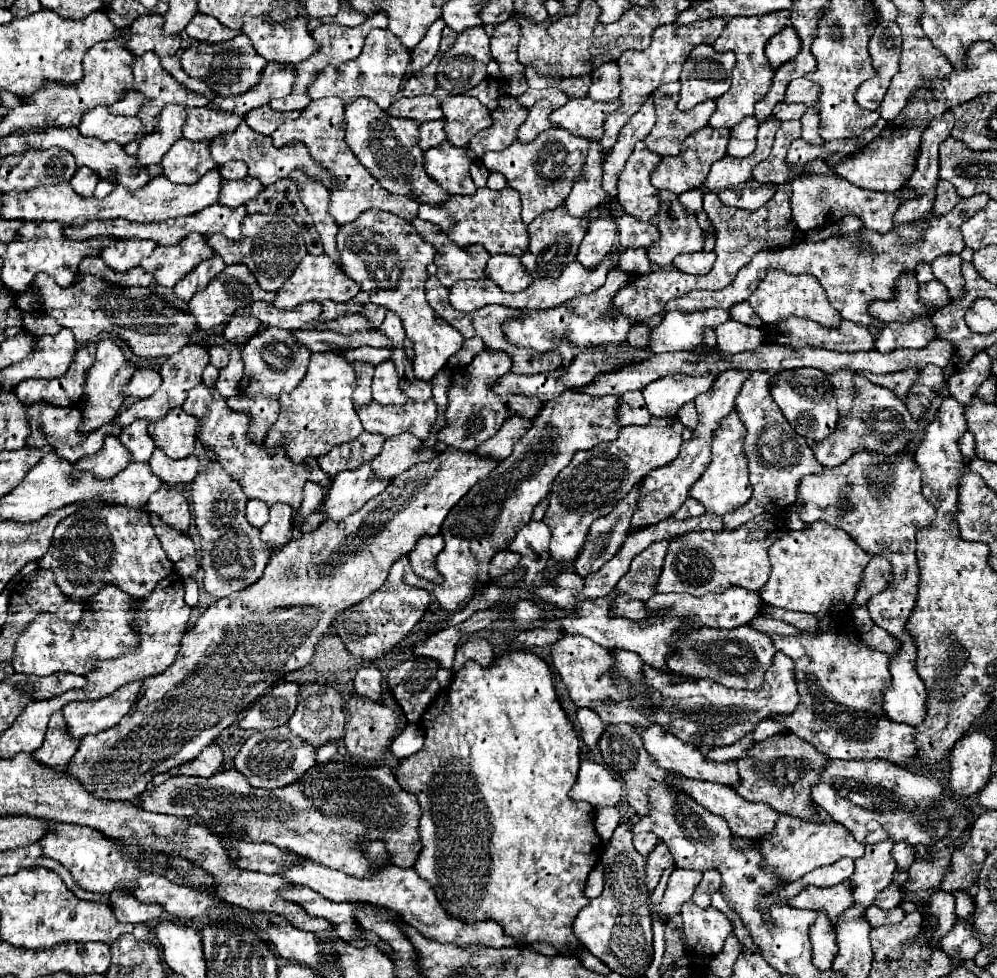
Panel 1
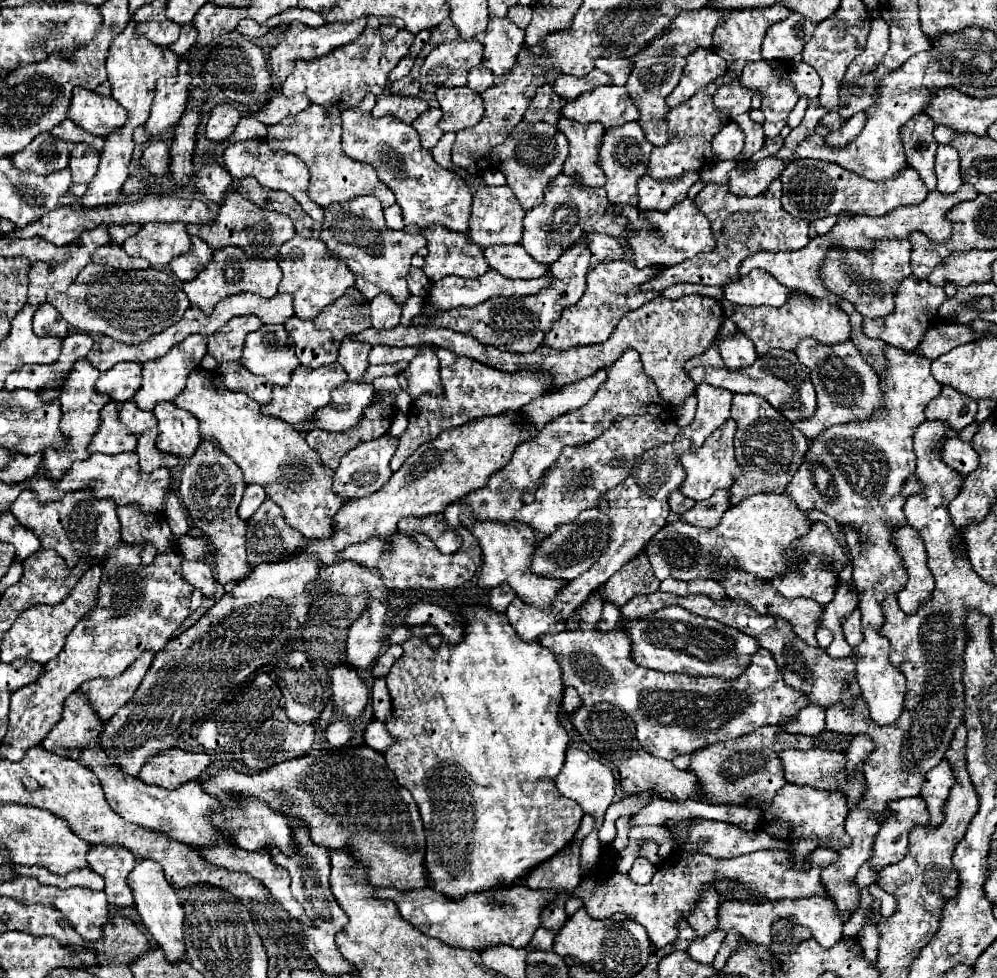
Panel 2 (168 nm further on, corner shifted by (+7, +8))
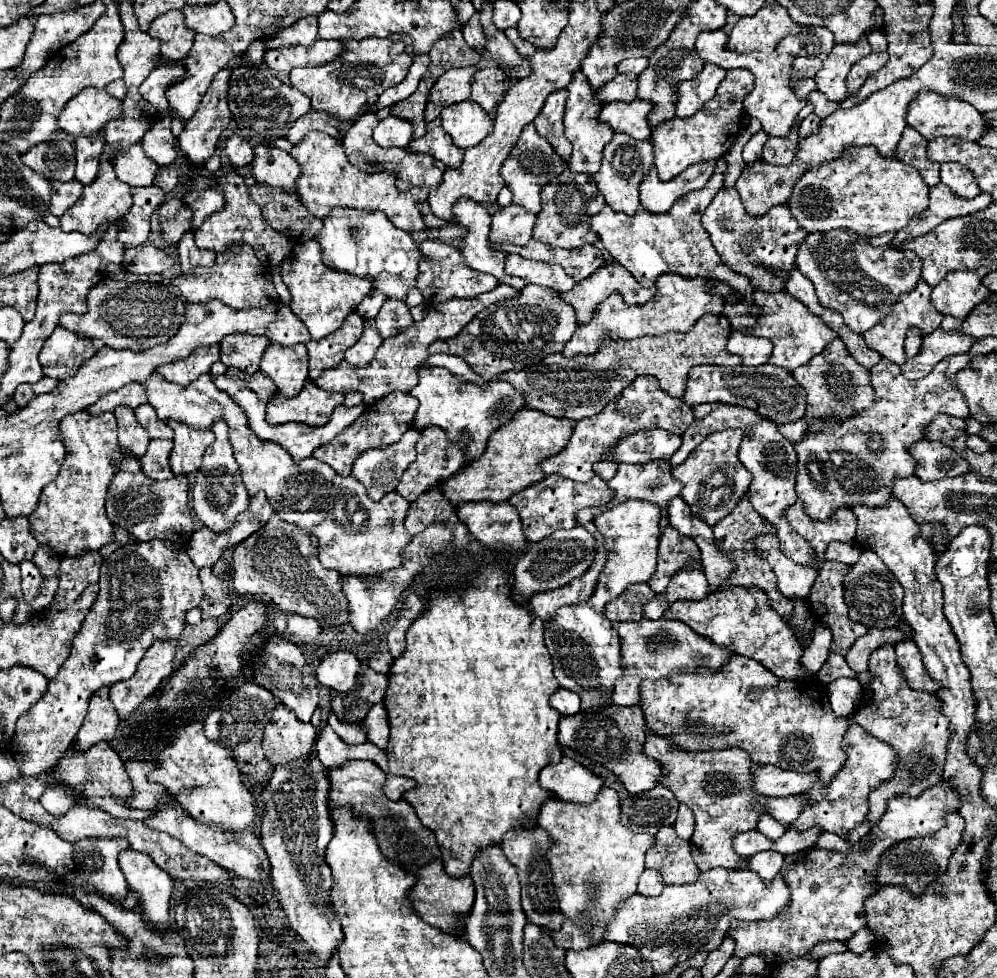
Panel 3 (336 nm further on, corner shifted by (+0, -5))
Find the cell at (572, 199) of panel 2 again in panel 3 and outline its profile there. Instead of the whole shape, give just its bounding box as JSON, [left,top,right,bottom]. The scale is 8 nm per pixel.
[532,169,606,249]

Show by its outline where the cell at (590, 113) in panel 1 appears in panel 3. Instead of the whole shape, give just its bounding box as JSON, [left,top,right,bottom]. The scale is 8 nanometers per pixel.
[598,99,652,139]

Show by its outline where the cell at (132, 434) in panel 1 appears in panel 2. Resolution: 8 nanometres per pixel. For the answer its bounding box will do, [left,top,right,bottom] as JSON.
[119,400,157,434]

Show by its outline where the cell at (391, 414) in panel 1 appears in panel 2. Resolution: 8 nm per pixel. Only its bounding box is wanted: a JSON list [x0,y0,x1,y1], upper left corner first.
[313,382,373,432]

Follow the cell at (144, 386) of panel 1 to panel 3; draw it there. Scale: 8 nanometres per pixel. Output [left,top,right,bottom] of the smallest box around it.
[88,383,148,415]

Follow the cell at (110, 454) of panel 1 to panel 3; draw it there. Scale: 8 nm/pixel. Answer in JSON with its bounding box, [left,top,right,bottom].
[114,405,148,459]

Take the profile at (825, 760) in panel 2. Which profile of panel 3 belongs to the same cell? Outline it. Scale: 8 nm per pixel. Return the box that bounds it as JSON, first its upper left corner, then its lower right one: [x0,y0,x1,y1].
[754,765,818,797]

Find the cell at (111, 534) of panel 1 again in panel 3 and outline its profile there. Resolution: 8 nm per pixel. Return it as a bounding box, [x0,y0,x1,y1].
[28,409,124,557]

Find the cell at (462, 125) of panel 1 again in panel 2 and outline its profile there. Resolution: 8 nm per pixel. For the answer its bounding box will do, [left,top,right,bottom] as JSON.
[435,88,483,132]

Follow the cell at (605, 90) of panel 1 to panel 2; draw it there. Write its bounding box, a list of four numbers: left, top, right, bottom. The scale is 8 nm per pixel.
[595,58,631,86]

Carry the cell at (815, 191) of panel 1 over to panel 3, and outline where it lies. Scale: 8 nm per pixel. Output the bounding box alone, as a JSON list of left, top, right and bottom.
[788,147,928,237]

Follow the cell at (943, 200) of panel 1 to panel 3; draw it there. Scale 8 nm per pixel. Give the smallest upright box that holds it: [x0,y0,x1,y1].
[940,163,980,199]

